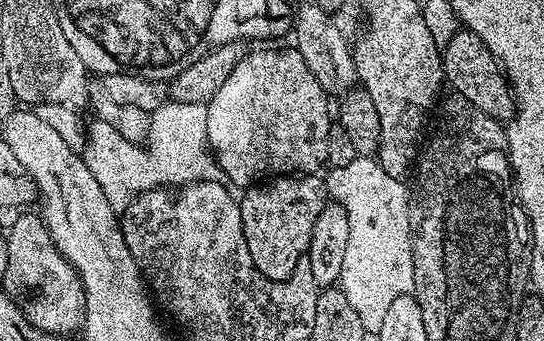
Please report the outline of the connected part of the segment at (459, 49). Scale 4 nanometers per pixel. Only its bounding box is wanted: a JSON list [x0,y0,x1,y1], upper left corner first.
[443,31,515,122]

